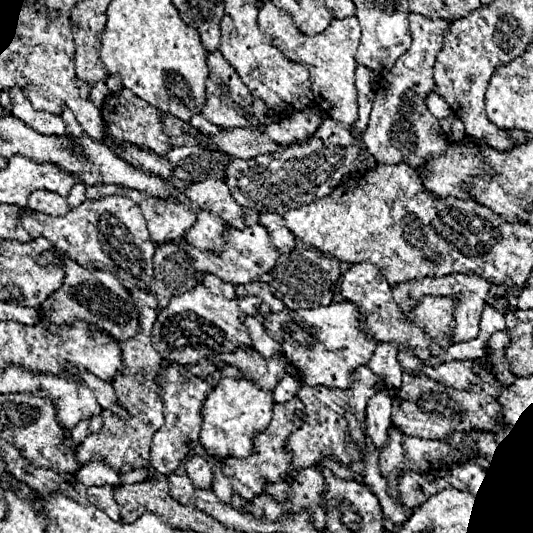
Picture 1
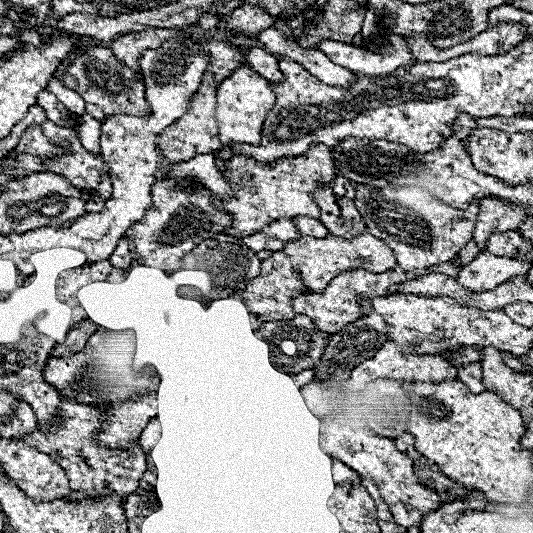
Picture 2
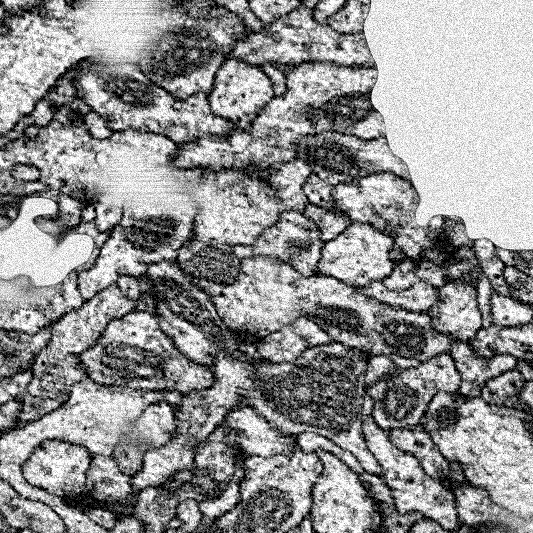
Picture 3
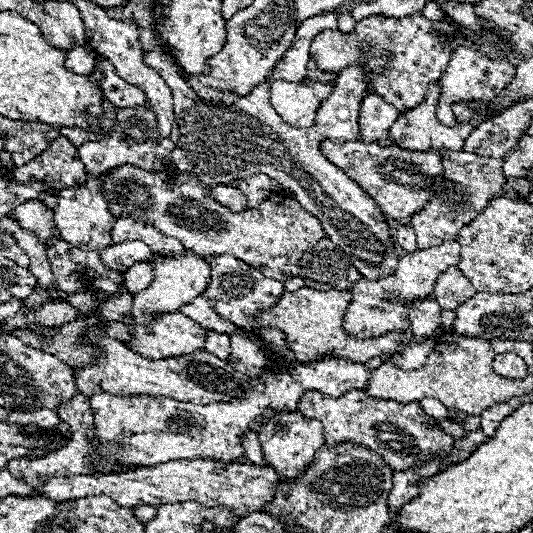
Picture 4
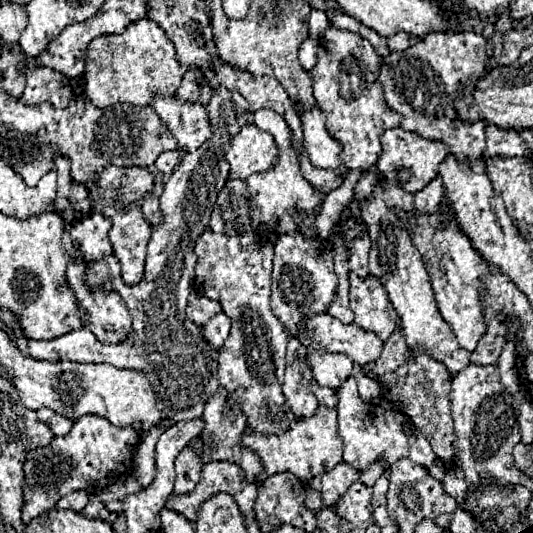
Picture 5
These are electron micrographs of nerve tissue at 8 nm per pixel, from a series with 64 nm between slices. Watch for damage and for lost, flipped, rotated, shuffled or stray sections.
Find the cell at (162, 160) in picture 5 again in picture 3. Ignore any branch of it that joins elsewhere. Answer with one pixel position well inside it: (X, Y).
(131, 288)

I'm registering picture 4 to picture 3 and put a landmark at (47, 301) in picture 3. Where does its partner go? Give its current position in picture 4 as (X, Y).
(486, 234)

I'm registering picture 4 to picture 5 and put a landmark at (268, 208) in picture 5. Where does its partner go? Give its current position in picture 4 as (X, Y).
(317, 296)

